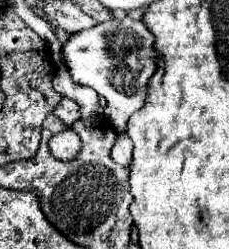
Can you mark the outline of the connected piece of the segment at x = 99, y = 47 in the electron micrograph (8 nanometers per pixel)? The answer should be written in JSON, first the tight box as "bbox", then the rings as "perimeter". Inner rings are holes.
{"bbox":[63,19,155,133],"perimeter":[[[113,19],[99,23],[91,29],[71,35],[63,45],[63,59],[75,83],[93,87],[101,97],[107,99],[105,117],[113,123],[117,133],[123,133],[129,117],[145,105],[147,81],[155,73],[155,37],[135,19]]]}

